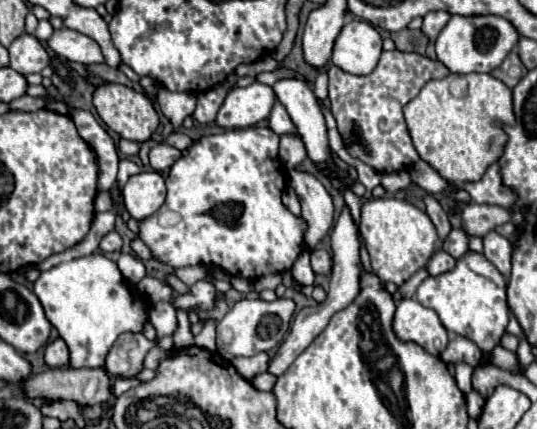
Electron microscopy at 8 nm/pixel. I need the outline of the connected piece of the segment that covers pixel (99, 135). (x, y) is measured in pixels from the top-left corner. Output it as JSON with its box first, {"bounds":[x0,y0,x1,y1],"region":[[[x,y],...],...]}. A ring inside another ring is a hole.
{"bounds":[71,111,117,191],"region":[[[73,111],[71,119],[77,125],[79,135],[95,149],[99,167],[101,167],[101,177],[99,177],[99,191],[109,191],[115,183],[117,177],[117,145],[113,137],[99,125],[99,121],[89,113],[89,111]]]}

